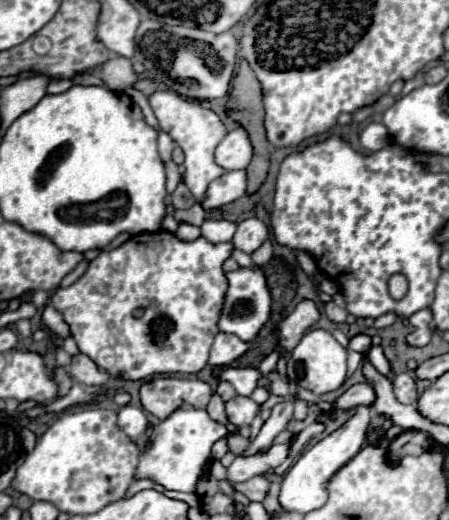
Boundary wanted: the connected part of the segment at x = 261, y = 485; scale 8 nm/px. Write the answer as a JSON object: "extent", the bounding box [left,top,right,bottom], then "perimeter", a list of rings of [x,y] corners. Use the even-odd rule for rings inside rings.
{"extent":[234,475,270,501],"perimeter":[[[260,475],[252,477],[250,481],[236,483],[236,485],[234,485],[234,489],[242,491],[250,501],[264,501],[268,487],[270,487],[270,481],[268,481],[268,479],[264,479],[264,477],[260,477]]]}

